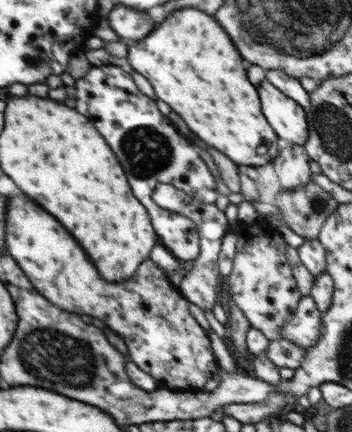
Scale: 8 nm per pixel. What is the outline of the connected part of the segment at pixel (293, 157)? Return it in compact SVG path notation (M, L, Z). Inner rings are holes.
M301 145L281 146L279 154L273 161L281 189L297 189L311 183L310 160Z

